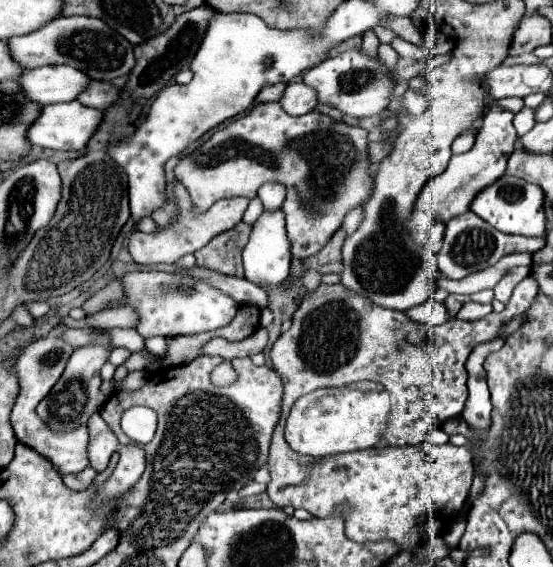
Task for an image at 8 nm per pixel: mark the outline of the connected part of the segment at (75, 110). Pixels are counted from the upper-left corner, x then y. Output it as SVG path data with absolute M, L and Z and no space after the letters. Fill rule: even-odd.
M79 101L45 105L39 119L29 127L27 137L29 137L31 145L59 149L59 151L83 151L87 147L89 139L93 137L95 129L101 125L101 119L103 119L103 111L85 107Z

